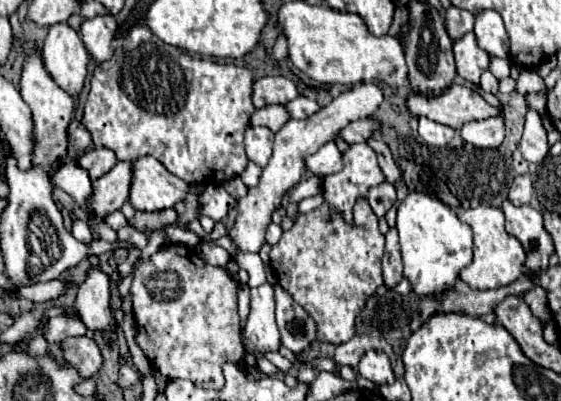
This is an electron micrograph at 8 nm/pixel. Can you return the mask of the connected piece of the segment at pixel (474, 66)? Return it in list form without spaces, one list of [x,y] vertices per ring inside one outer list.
[[[467,33],[463,39],[455,41],[453,43],[453,51],[455,51],[457,73],[463,79],[467,79],[467,81],[471,81],[471,83],[477,85],[481,73],[489,69],[491,55],[477,45],[475,33]]]

